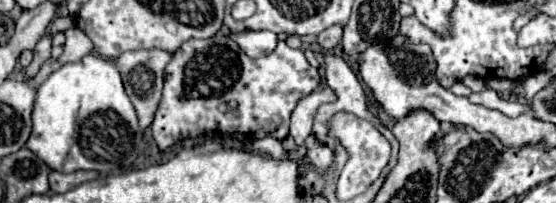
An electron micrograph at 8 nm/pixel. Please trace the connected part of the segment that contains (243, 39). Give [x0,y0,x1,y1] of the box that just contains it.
[228,30,276,58]

